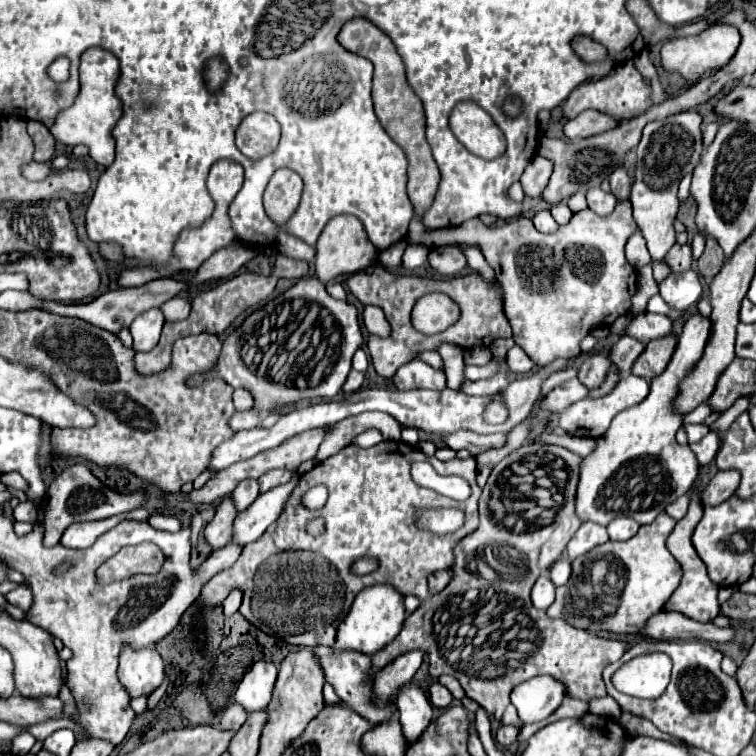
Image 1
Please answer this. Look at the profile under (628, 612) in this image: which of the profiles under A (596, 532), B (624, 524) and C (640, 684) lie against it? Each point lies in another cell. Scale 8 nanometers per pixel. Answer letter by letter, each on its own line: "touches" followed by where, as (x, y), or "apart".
A: touches (589, 550)
B: touches (627, 539)
C: apart

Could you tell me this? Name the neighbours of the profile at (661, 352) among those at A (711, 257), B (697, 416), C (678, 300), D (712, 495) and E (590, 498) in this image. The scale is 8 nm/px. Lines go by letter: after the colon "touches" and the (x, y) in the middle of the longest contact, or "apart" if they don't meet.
A: apart
B: apart
C: apart
D: apart
E: touches (667, 363)

